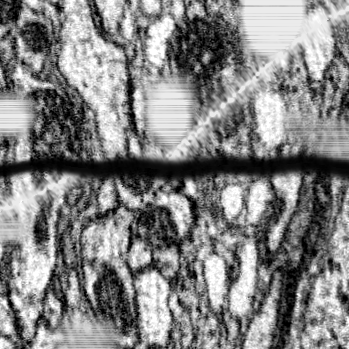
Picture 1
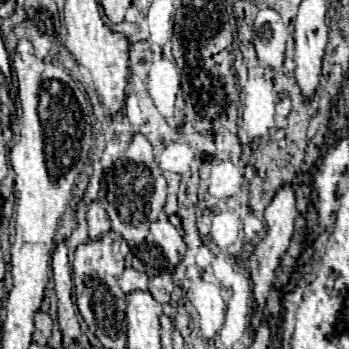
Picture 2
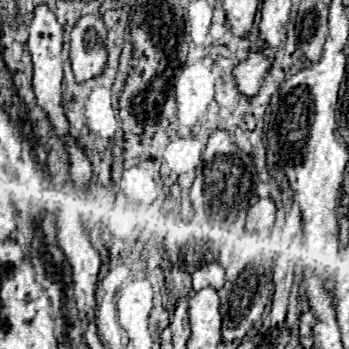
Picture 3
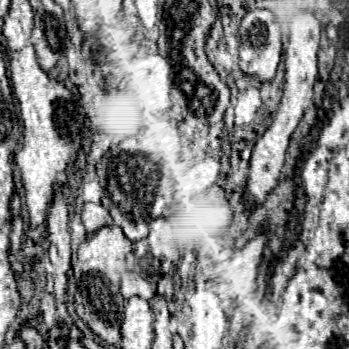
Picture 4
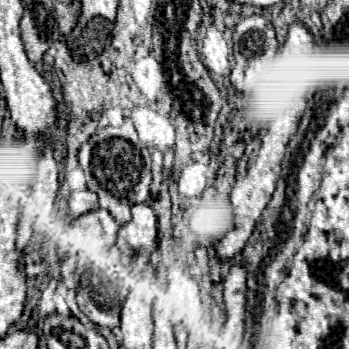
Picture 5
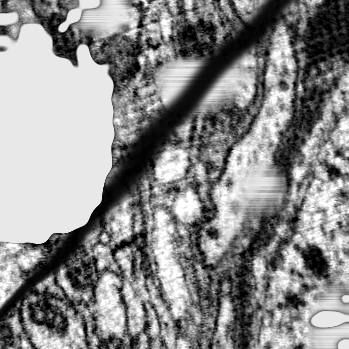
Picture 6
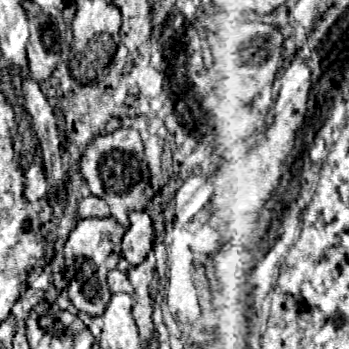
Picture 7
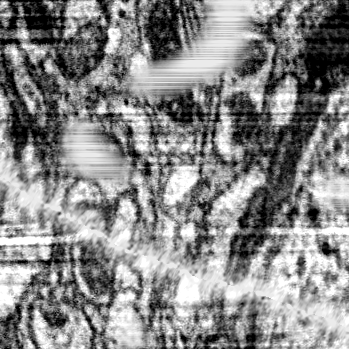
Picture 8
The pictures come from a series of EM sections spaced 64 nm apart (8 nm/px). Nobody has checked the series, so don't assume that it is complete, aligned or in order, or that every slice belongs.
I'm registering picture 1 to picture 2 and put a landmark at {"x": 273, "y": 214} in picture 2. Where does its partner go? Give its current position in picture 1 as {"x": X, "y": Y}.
{"x": 278, "y": 183}

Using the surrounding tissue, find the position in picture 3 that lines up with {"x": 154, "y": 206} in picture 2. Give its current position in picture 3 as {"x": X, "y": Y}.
{"x": 200, "y": 211}

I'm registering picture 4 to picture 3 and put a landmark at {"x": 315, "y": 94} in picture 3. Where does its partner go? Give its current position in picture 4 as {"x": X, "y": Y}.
{"x": 45, "y": 100}

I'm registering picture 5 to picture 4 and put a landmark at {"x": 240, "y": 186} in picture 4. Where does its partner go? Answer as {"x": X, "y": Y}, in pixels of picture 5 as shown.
{"x": 237, "y": 189}

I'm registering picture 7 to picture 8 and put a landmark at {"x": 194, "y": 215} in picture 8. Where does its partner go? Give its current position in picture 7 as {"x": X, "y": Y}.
{"x": 204, "y": 228}

